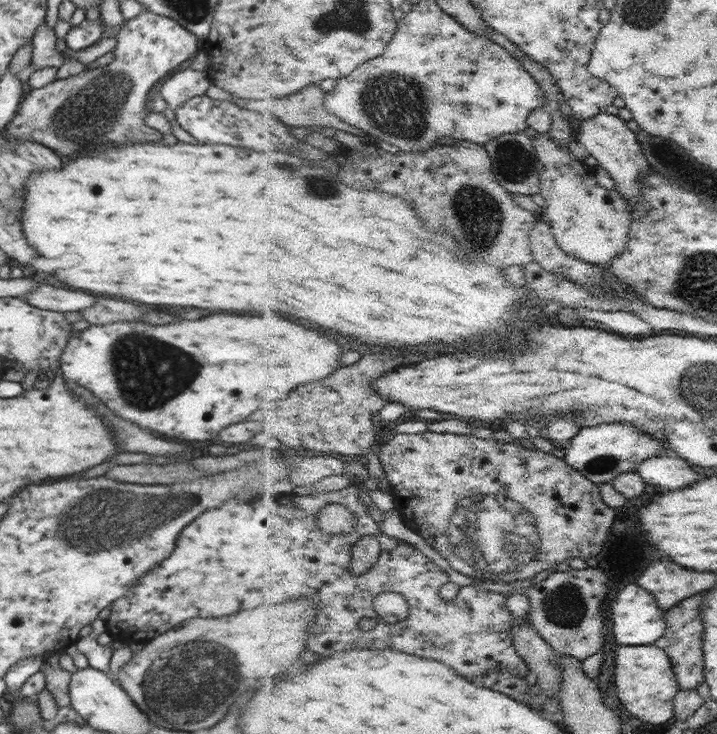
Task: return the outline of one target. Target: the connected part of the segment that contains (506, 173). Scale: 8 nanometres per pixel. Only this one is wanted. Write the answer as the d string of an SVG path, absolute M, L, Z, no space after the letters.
M524 131L512 132L490 141L486 148L491 154L494 172L498 174L499 180L510 192L528 196L541 192L541 180L542 173L545 171L545 164L539 157L533 138L526 136Z

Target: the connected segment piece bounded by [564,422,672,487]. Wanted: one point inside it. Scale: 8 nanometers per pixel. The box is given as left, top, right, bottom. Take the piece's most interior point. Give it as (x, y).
(604, 452)

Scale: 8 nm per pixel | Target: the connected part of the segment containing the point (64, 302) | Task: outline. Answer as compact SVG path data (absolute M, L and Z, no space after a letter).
M38 284L38 287L32 293L24 295L24 297L28 300L28 304L36 308L62 314L82 312L84 308L90 308L96 302L96 298L92 298L84 292L54 288L54 286L47 286L46 284Z

